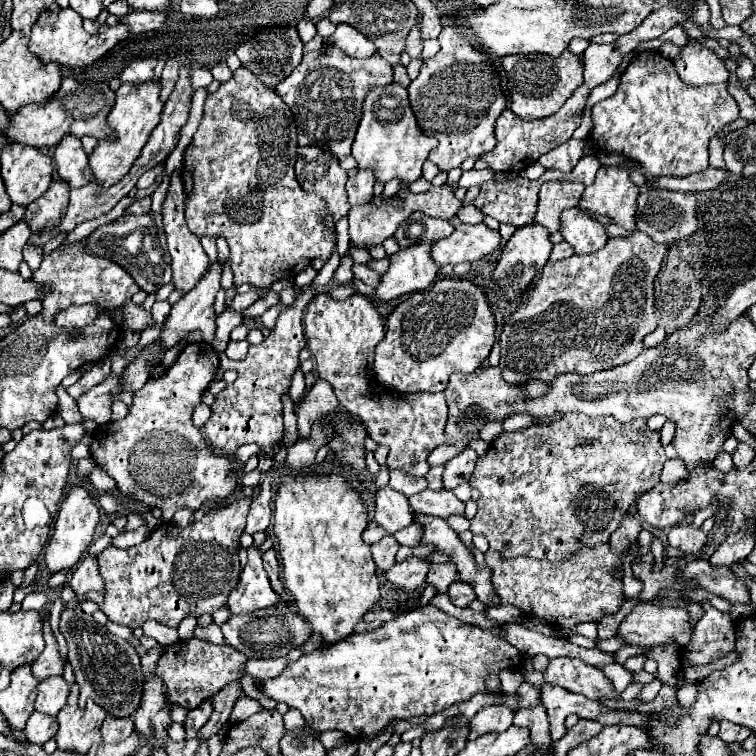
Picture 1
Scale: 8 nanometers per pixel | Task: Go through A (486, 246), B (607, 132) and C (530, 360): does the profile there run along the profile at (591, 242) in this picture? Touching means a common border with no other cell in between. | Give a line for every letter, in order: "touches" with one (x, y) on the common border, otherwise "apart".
A: apart
B: apart
C: touches (592, 252)

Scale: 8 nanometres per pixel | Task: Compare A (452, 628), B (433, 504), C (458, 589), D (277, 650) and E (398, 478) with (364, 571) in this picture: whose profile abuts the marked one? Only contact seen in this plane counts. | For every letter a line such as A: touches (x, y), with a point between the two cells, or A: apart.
A: touches (339, 640)
B: apart
C: apart
D: touches (306, 620)
E: apart

